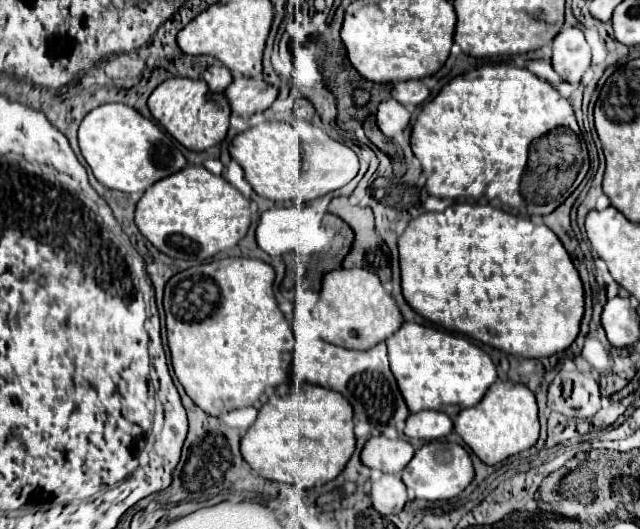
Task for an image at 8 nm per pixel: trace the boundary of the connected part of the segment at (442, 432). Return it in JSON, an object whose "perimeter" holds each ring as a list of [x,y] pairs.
{"perimeter":[[[420,411],[406,419],[404,435],[410,439],[434,441],[446,437],[452,431],[452,419],[442,411]]]}

